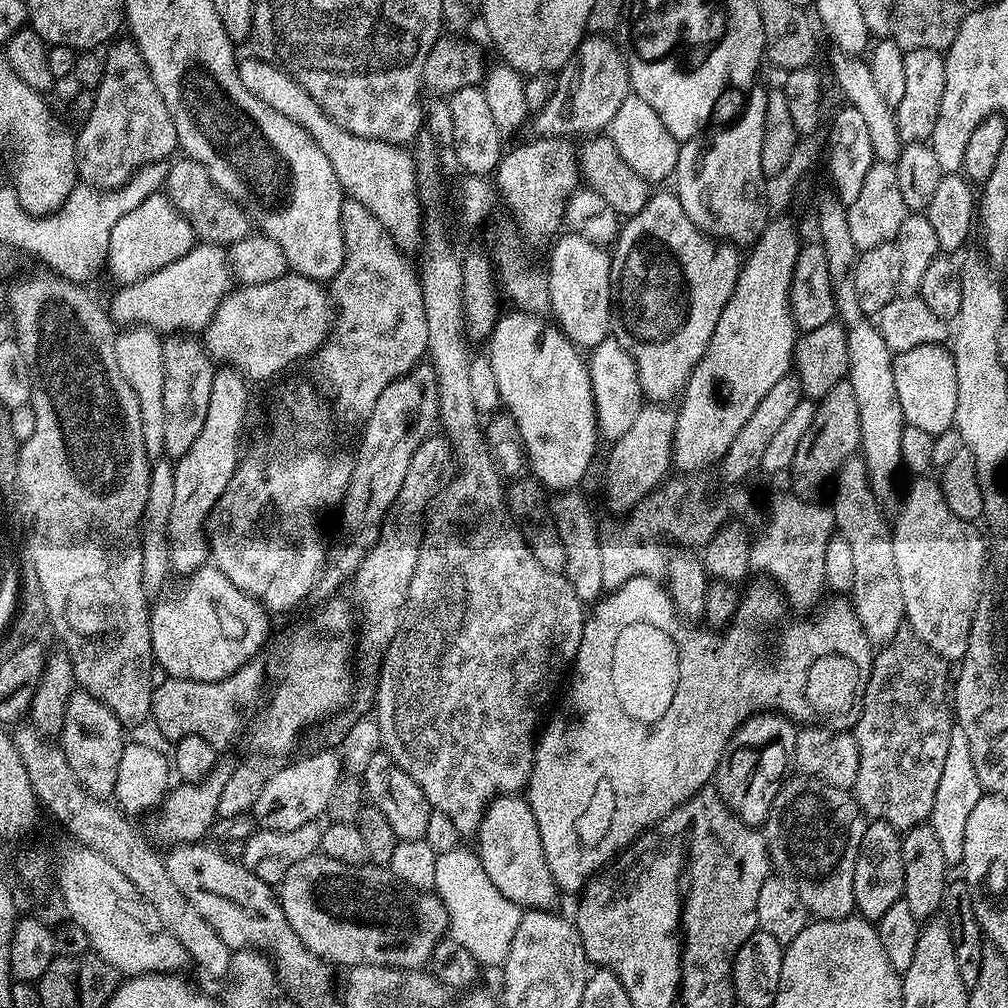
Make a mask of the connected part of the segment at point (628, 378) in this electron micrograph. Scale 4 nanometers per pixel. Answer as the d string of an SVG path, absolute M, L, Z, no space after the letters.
M609 336L591 349L587 359L591 392L594 394L597 431L605 441L617 440L630 430L644 407L637 367L615 337Z

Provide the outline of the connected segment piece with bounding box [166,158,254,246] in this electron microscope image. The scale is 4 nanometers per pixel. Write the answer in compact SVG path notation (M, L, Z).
M173 159L168 164L166 195L186 218L186 222L190 222L197 241L230 246L250 235L254 225L248 219L248 213L239 208L226 194L222 194L218 186L214 186L210 174L206 174L206 166L202 166L196 160L179 159Z

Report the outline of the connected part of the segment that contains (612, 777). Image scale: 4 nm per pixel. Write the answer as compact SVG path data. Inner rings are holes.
M651 576L630 578L620 588L611 589L607 595L595 601L593 608L596 609L593 612L591 609L590 615L585 619L582 642L578 646L575 660L570 665L572 681L568 684L568 693L565 694L560 709L553 714L552 721L545 728L543 725L535 741L532 769L526 785L526 799L538 824L542 850L546 854L546 866L550 866L550 874L561 893L579 893L601 868L605 867L617 853L627 848L636 837L644 835L663 816L670 814L696 792L704 789L716 775L716 768L720 764L720 759L724 757L724 749L728 747L728 739L740 729L740 725L749 716L754 716L757 712L775 710L779 715L787 716L800 726L823 724L829 728L855 729L862 714L864 695L874 659L874 645L864 633L864 624L856 615L855 608L847 599L832 598L836 600L825 606L821 616L816 616L813 620L796 620L793 624L784 624L780 628L786 600L777 587L768 584L752 584L748 588L748 593L745 591L741 595L740 603L736 605L736 614L726 630L728 636L724 637L720 637L721 633L711 627L689 626L681 620L676 615L676 607L668 597L665 585Z

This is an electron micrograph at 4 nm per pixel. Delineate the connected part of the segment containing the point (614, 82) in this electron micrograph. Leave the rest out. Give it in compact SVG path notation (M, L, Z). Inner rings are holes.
M588 34L576 47L576 55L573 59L565 62L556 76L554 94L550 102L542 106L542 110L535 113L530 120L530 128L533 128L537 137L558 136L561 138L588 138L593 134L600 134L607 129L609 122L618 111L618 106L630 95L628 82L628 63L624 61L624 54L621 45L615 39L604 34ZM576 88L588 95L588 100L576 100Z

